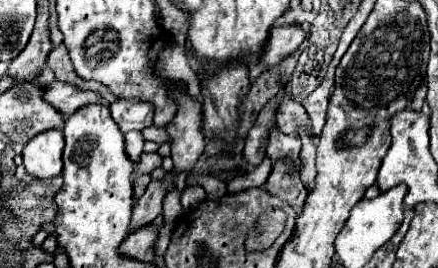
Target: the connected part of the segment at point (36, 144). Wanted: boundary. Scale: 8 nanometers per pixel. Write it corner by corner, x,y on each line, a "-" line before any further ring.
51,129
33,137
23,149
25,171
37,179
51,179
61,173
63,131

